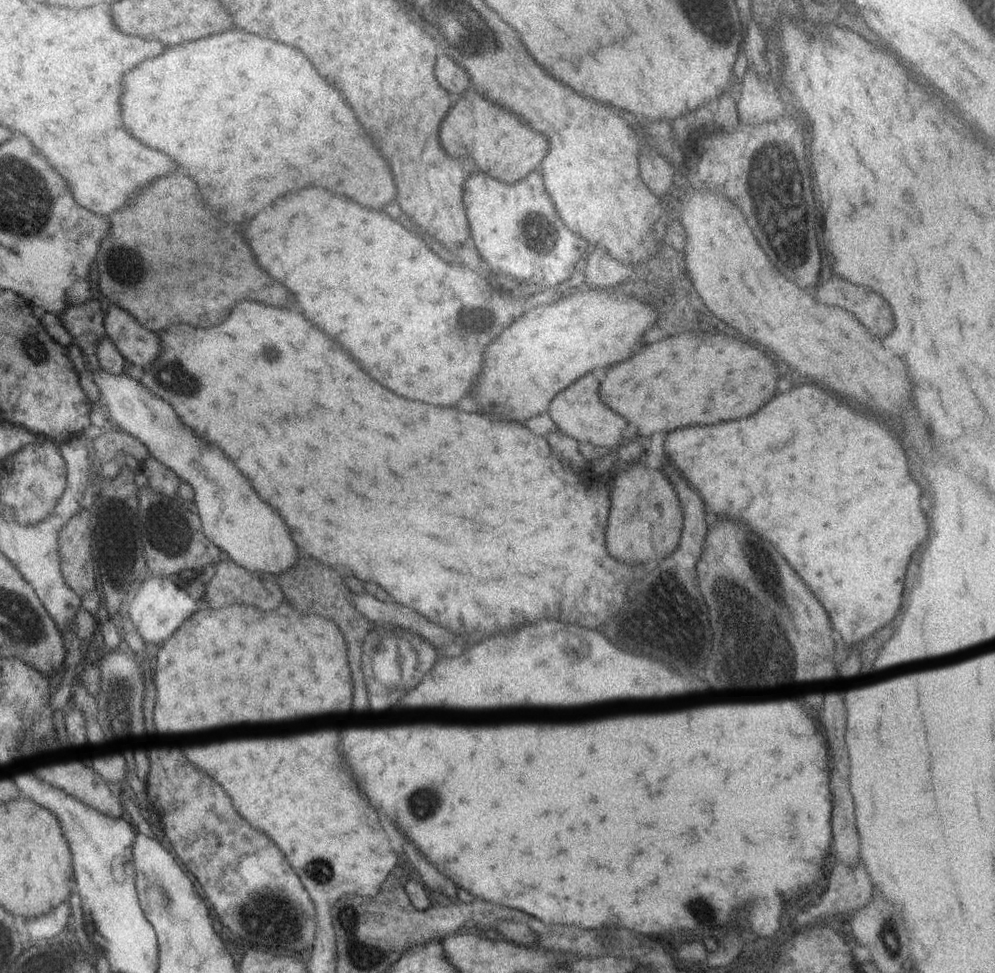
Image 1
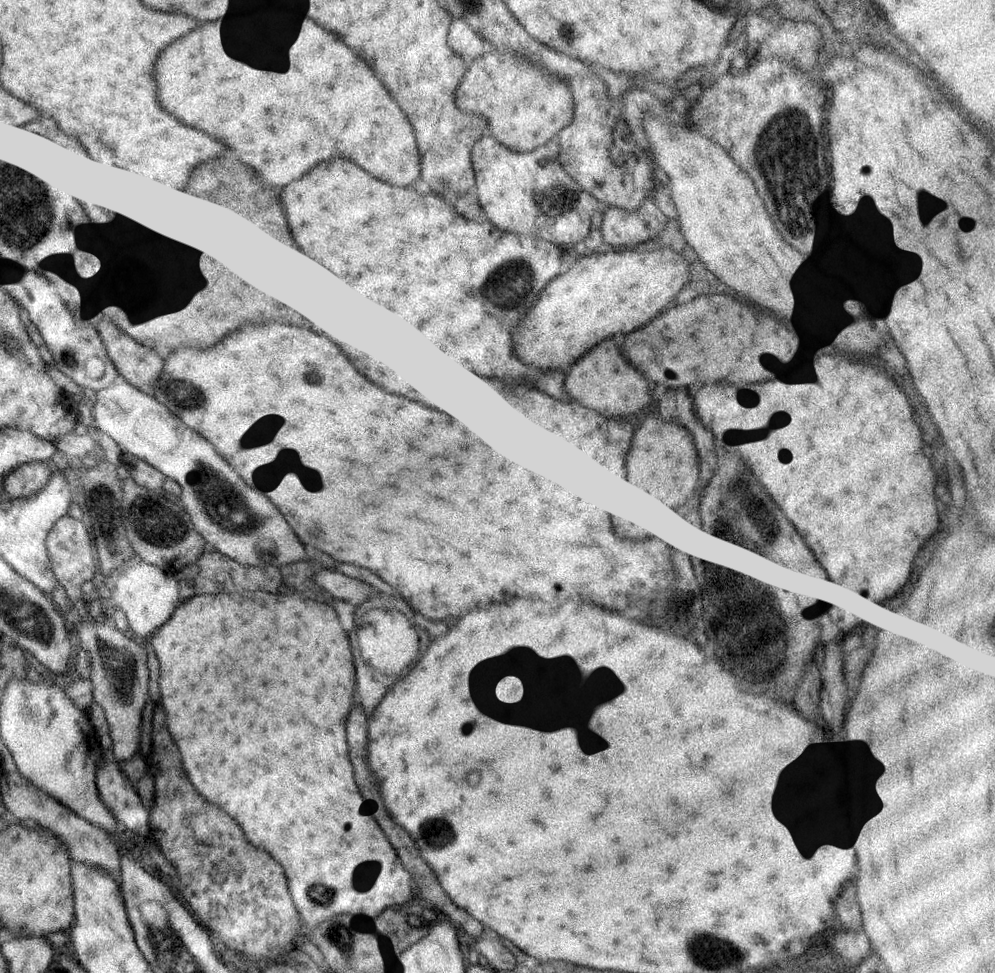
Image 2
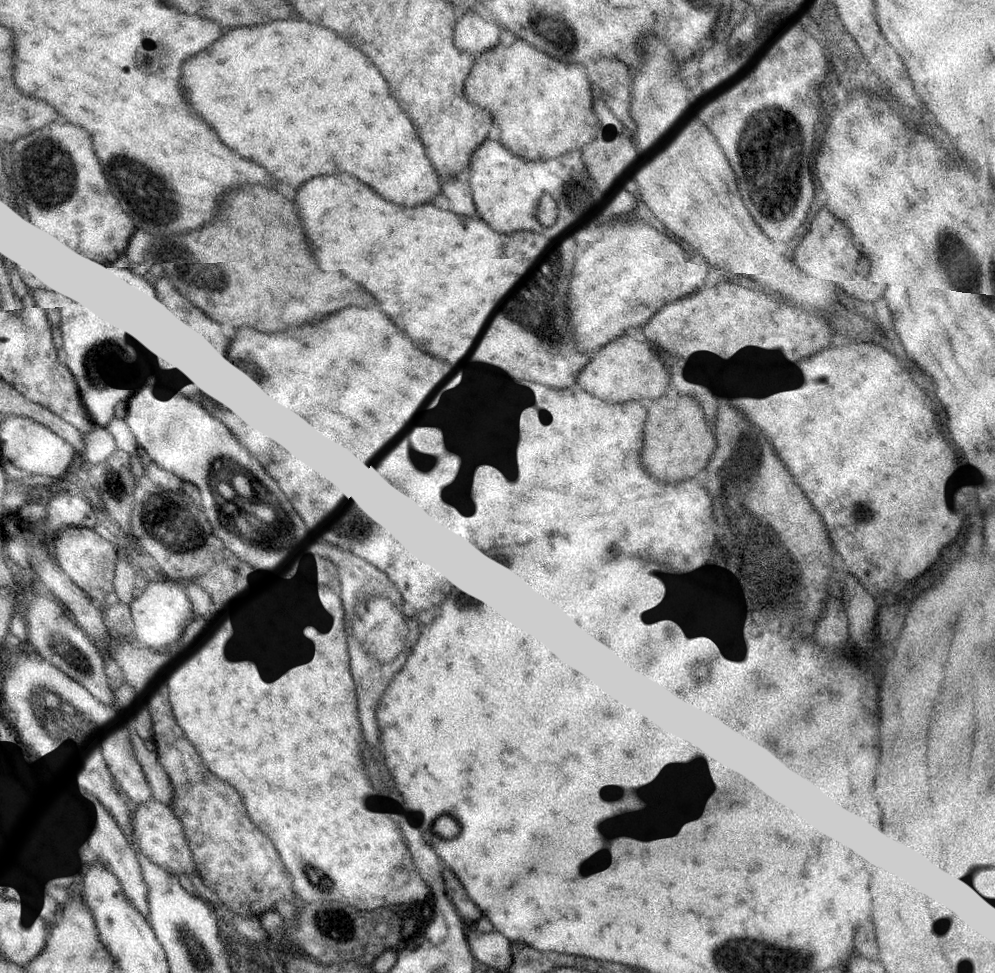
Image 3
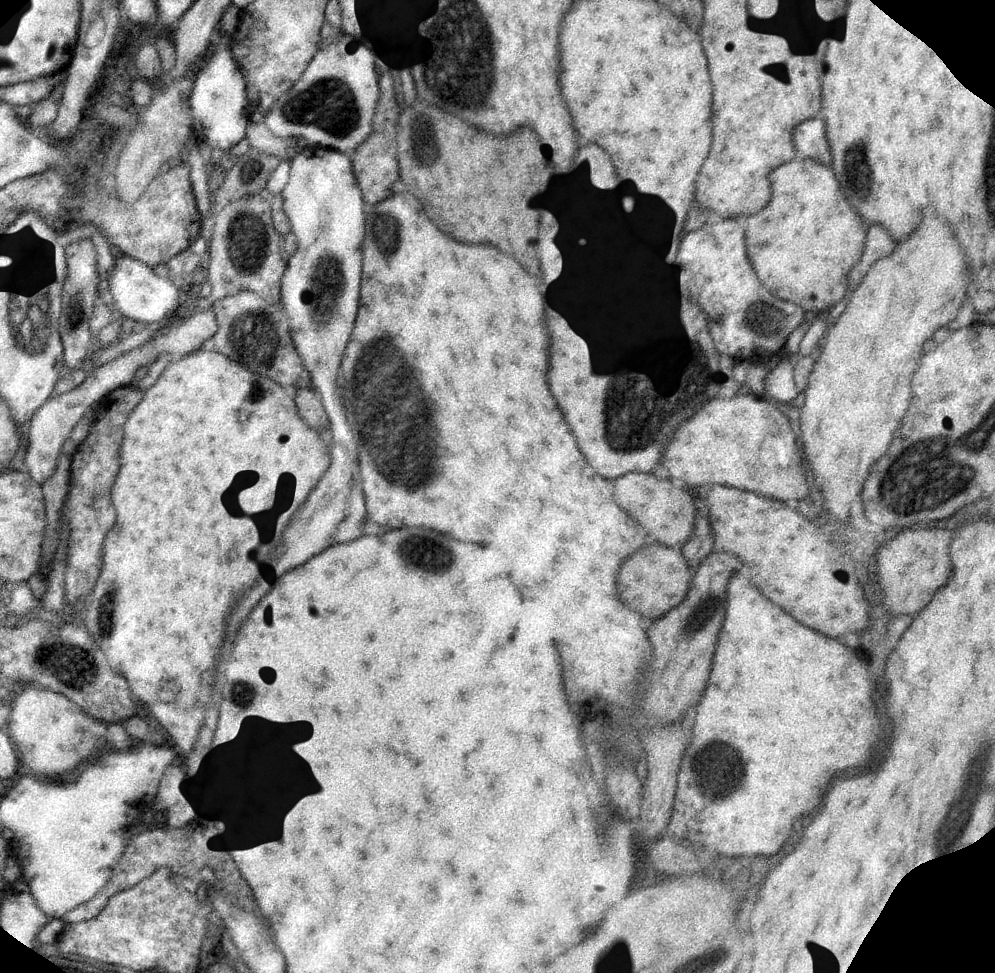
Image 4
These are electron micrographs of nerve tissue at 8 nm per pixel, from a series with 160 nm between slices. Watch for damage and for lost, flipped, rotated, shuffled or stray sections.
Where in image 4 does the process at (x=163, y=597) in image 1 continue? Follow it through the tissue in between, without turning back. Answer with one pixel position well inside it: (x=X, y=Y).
(x=139, y=293)

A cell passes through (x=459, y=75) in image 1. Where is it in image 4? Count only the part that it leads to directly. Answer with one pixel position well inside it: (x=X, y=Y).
(x=809, y=141)

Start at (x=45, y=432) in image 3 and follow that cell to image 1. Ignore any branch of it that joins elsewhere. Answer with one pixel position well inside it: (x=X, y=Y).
(x=3, y=439)

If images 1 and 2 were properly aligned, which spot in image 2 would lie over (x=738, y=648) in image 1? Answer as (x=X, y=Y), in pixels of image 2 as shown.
(x=730, y=635)

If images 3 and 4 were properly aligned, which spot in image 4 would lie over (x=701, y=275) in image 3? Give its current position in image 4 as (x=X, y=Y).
(x=770, y=488)

